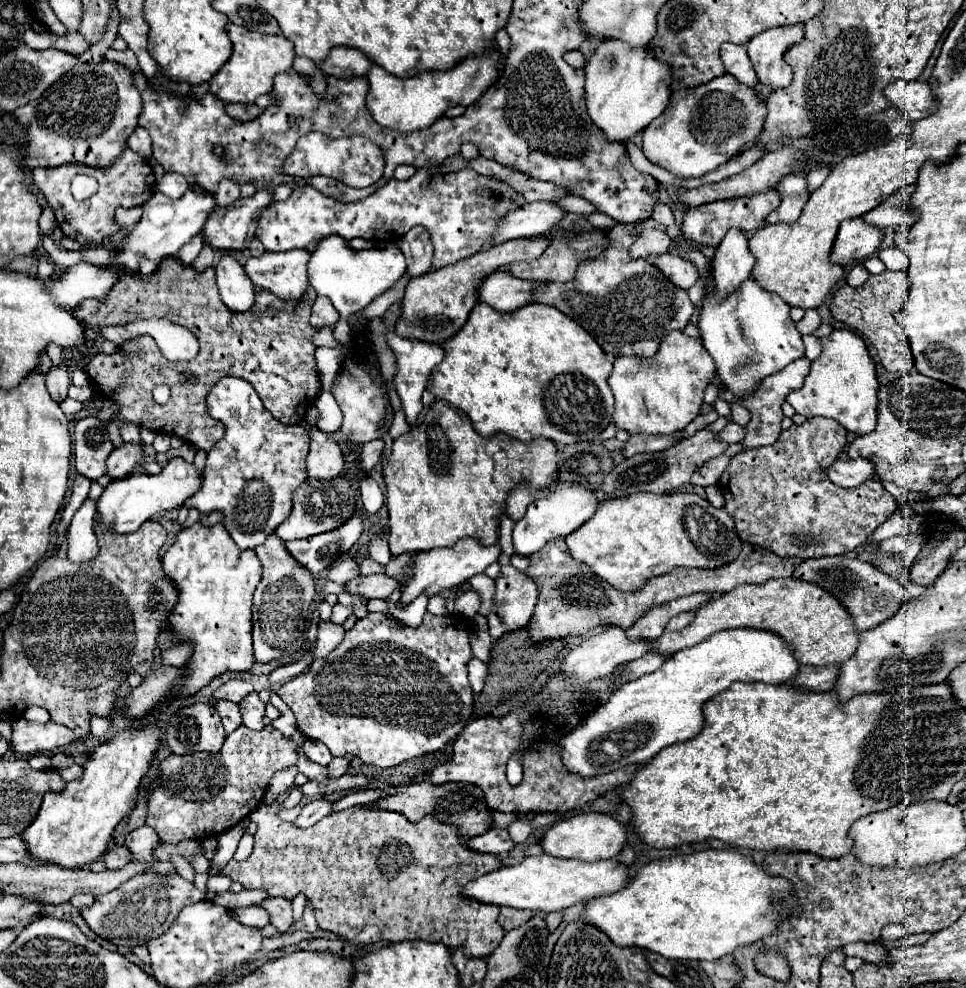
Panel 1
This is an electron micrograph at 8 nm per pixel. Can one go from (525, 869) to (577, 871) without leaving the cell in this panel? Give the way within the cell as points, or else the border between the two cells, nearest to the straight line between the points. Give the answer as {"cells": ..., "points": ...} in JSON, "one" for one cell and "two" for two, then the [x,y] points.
{"cells":"one","points":[[551,880]]}

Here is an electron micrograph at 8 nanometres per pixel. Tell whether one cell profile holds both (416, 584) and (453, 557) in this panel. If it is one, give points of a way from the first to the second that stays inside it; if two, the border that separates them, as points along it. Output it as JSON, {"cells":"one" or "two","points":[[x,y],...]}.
{"cells":"one","points":[[430,565]]}

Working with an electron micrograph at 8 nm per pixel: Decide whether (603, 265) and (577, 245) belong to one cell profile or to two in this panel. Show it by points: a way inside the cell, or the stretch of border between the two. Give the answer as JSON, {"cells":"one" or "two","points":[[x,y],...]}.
{"cells":"two","points":[[542,284],[573,280],[578,266],[582,262],[597,258],[603,252],[603,249],[610,247],[607,230]]}

